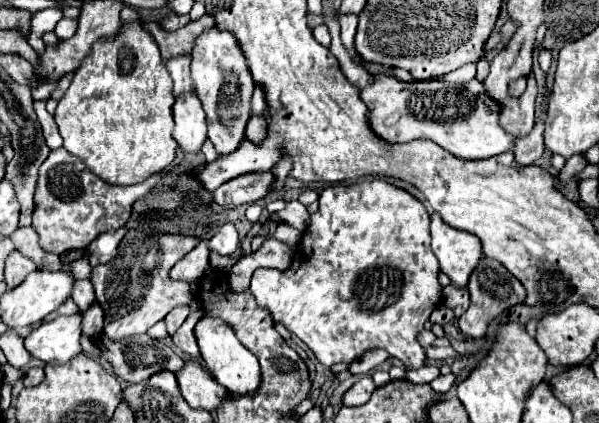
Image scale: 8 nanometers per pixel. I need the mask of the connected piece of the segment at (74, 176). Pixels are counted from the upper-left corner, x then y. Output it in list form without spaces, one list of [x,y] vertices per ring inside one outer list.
[[[64,148],[52,150],[50,156],[40,166],[40,176],[38,176],[38,184],[36,184],[36,196],[34,196],[34,222],[32,222],[32,226],[34,226],[34,230],[40,236],[40,246],[46,252],[52,252],[52,254],[58,254],[58,256],[64,254],[64,252],[70,252],[70,250],[84,250],[102,232],[118,230],[120,226],[124,226],[128,222],[128,218],[130,218],[132,204],[138,198],[146,196],[150,190],[160,185],[163,178],[170,174],[170,171],[164,170],[152,175],[152,178],[148,178],[142,184],[114,186],[114,184],[108,184],[102,178],[98,178],[92,170],[86,168],[86,164],[80,158],[74,158]]]

